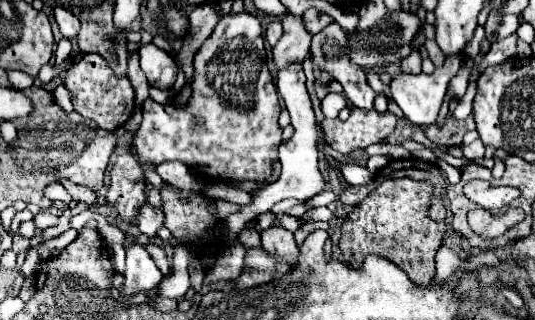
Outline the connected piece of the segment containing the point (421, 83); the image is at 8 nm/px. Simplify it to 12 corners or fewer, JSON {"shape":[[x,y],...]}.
{"shape":[[451,56],[433,74],[397,74],[391,94],[411,124],[435,124],[449,80]]}

